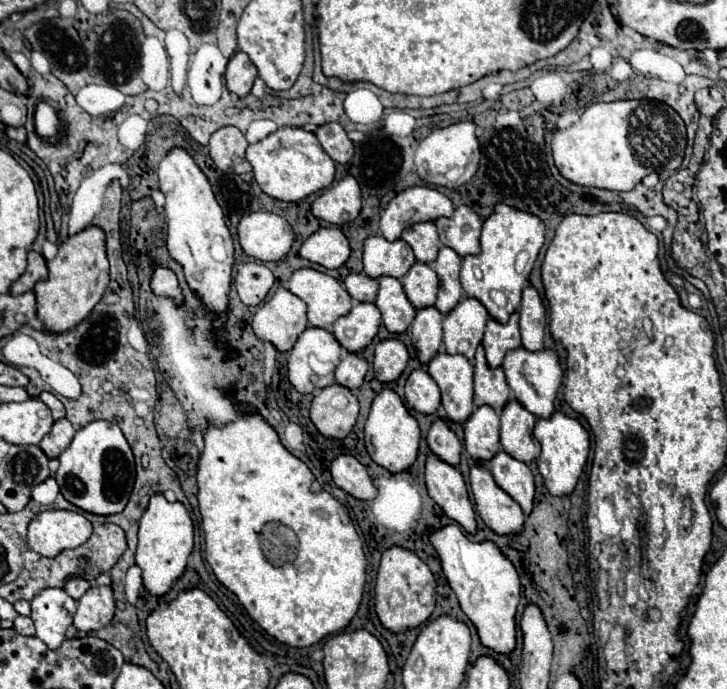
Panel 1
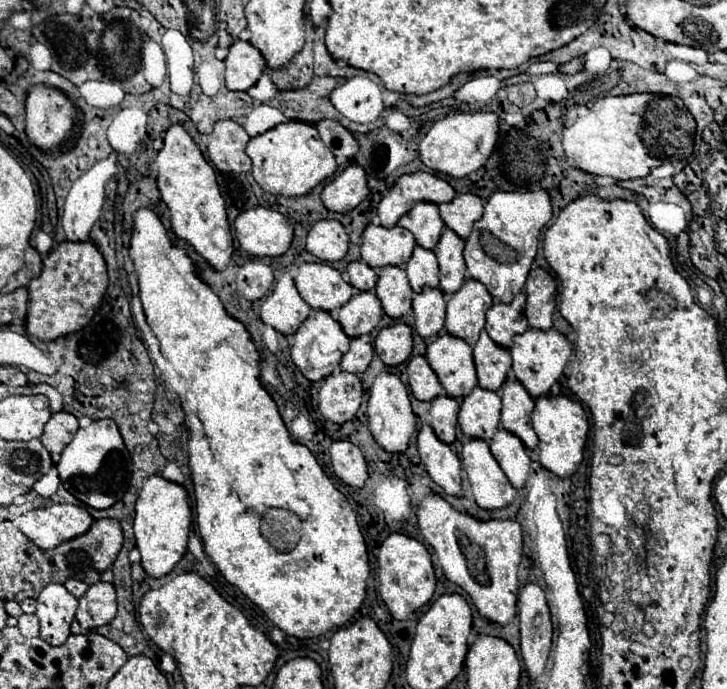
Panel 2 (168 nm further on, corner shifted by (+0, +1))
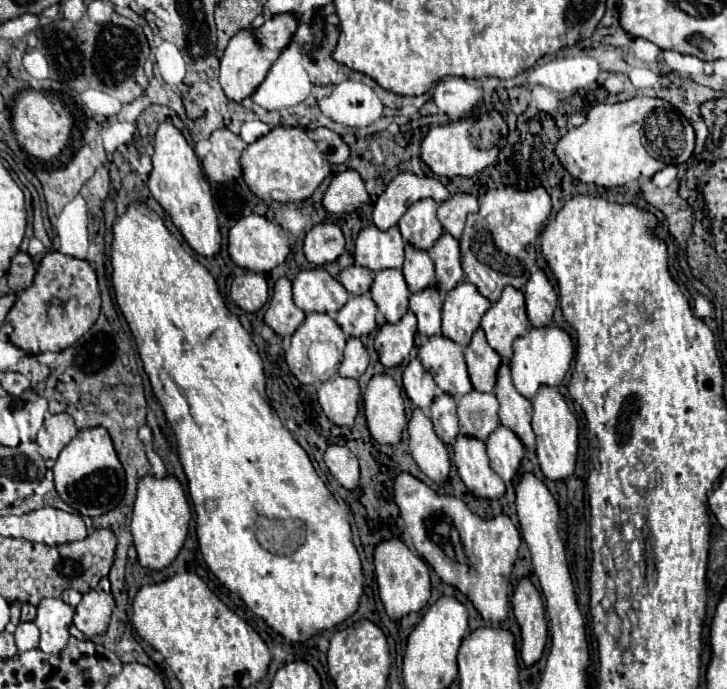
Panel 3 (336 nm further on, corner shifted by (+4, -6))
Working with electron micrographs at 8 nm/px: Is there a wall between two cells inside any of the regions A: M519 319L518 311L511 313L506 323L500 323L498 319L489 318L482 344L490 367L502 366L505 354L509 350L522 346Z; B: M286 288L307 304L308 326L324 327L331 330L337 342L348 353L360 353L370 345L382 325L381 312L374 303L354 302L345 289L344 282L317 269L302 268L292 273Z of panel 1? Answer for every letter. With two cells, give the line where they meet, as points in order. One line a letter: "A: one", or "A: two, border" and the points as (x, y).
A: one
B: two, border (354, 302), (345, 314), (339, 316), (327, 327)

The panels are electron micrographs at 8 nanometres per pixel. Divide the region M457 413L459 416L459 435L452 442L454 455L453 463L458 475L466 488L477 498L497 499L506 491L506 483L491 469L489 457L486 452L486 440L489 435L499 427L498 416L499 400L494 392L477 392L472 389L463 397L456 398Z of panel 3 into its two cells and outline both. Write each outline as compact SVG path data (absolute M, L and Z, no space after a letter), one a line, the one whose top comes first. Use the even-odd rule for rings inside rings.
M472 389L465 396L456 398L456 402L459 432L486 442L500 424L500 404L495 393L477 392L476 389Z
M459 432L451 444L458 475L473 496L492 500L505 494L506 483L491 469L486 442Z

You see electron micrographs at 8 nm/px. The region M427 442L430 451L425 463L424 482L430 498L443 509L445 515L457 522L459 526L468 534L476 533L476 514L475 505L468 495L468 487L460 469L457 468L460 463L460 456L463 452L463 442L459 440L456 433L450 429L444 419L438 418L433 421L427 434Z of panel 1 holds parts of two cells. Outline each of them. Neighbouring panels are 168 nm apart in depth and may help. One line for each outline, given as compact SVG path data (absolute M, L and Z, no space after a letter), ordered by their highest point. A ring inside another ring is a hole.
M438 418L433 421L426 438L430 451L435 453L439 459L454 466L460 463L463 442L459 440L456 433L450 429L444 419Z
M429 452L427 455L427 462L425 463L424 482L426 490L429 492L430 498L443 509L445 515L457 522L459 526L468 534L473 535L476 533L476 514L475 505L470 500L468 495L468 487L460 469L457 466L449 465L444 460L439 459L435 453Z

